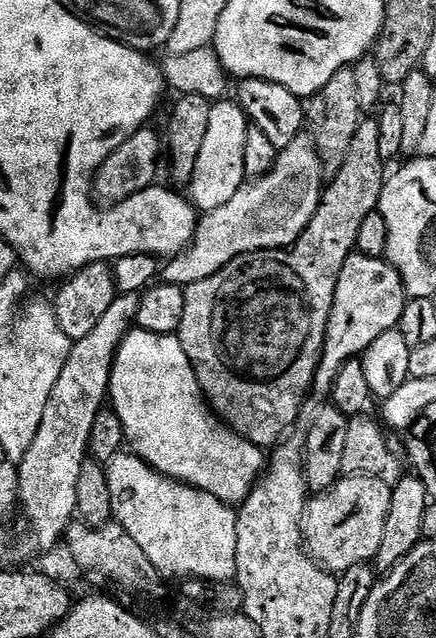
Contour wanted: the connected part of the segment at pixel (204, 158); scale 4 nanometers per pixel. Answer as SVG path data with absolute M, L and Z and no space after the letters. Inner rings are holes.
M222 98L212 103L208 130L205 133L204 146L197 159L195 176L188 187L188 196L195 209L205 214L224 206L236 190L240 190L247 179L244 170L244 138L248 121L246 111L233 99Z

